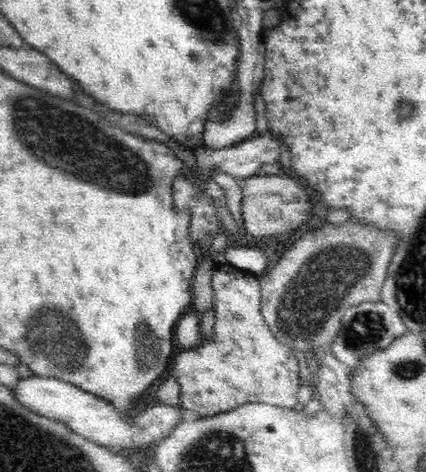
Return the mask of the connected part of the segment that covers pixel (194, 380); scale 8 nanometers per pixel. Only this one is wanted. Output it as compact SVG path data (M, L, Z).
M216 263L212 274L214 287L215 324L211 340L180 352L174 358L174 375L181 386L180 400L185 412L192 417L214 416L248 403L261 402L284 408L299 406L298 358L288 346L274 338L260 311L260 279L238 270L230 263Z

